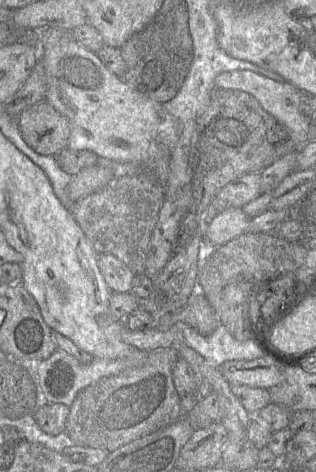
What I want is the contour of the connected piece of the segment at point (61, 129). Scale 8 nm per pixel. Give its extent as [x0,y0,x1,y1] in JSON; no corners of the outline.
[16,100,70,156]

